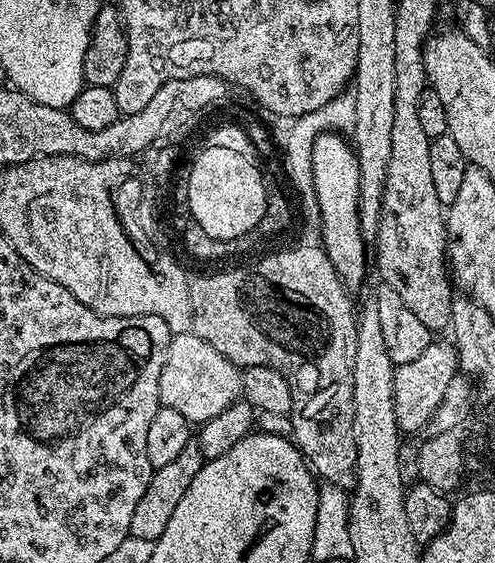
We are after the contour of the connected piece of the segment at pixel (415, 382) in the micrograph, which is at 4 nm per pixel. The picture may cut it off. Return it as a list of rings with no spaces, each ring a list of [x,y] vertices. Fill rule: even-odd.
[[[431,342],[424,350],[424,354],[420,354],[420,358],[395,367],[392,398],[394,399],[399,433],[421,433],[425,429],[432,414],[436,414],[445,391],[448,390],[448,382],[452,382],[452,378],[459,375],[459,372],[458,353],[453,343],[450,342],[446,342],[446,344]]]

